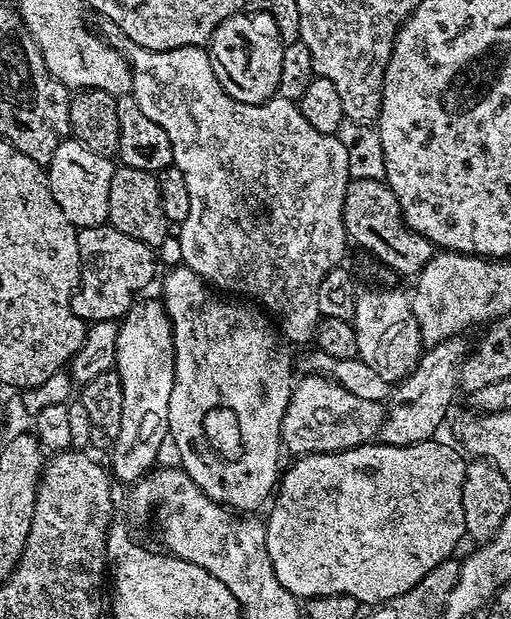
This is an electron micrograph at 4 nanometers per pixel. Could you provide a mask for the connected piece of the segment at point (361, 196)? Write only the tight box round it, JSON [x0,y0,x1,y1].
[343,180,435,275]

